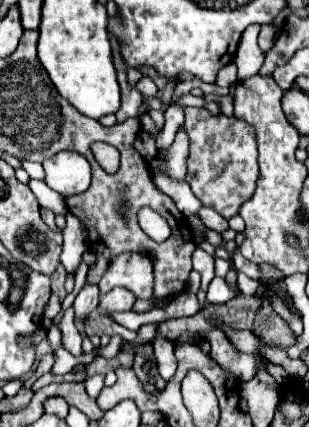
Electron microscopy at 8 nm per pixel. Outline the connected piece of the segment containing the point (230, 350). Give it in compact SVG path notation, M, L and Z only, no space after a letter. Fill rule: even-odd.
M213 330L209 334L201 334L201 338L211 342L211 358L227 372L231 374L235 380L239 382L247 382L251 380L251 376L255 376L257 372L257 358L253 354L243 354L239 352L229 340L227 336L223 336L221 330Z

